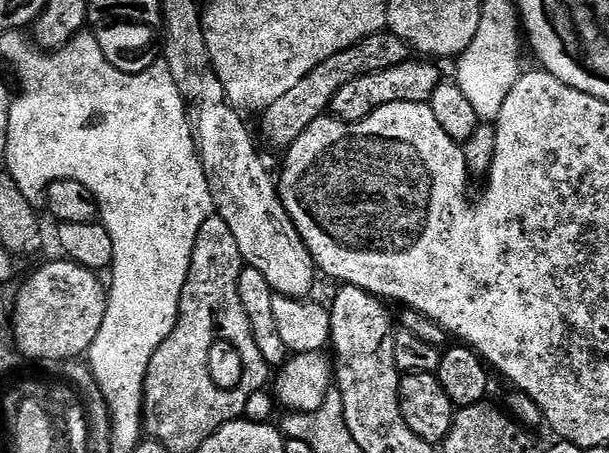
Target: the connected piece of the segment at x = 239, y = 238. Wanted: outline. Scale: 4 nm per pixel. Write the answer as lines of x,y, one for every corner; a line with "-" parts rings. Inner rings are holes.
202,102
193,107
192,118
192,130
196,135
197,149
200,151
202,165
205,167
210,194
214,197
214,210
217,217
222,218
224,224
228,224
242,253
243,263
249,269
260,272
260,276
264,276
264,280
268,280
271,290
279,295
289,296
294,300
301,299
303,297
301,294
309,292
310,285
314,282
314,276
316,277
312,256
305,250
304,242
297,236
297,232
293,228
290,212
284,208
284,204
279,198
275,179
270,179
265,164
258,159
258,150
250,143
250,134
246,131
245,124
241,122
243,119
240,117
239,111
226,102
217,102
216,104
-
218,138
226,145
227,156
235,158
235,162
218,162
222,158
221,152
218,151

